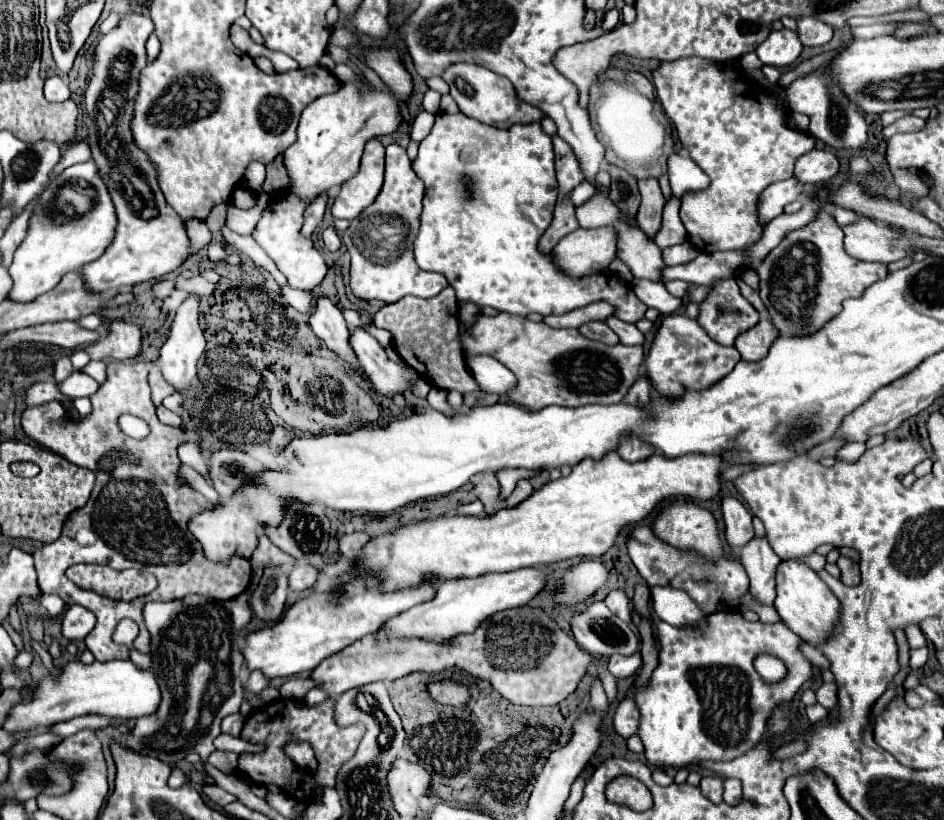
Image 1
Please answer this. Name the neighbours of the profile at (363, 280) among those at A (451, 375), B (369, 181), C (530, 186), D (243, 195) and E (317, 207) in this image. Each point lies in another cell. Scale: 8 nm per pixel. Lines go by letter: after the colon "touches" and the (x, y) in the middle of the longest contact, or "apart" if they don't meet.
A: touches (418, 296)
B: touches (380, 188)
C: touches (420, 228)
D: apart
E: apart

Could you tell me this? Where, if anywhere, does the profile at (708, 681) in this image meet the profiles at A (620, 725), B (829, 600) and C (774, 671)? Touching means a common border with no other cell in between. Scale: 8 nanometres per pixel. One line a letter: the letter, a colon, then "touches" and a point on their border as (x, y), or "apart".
A: touches (637, 710)
B: touches (791, 630)
C: touches (761, 676)

